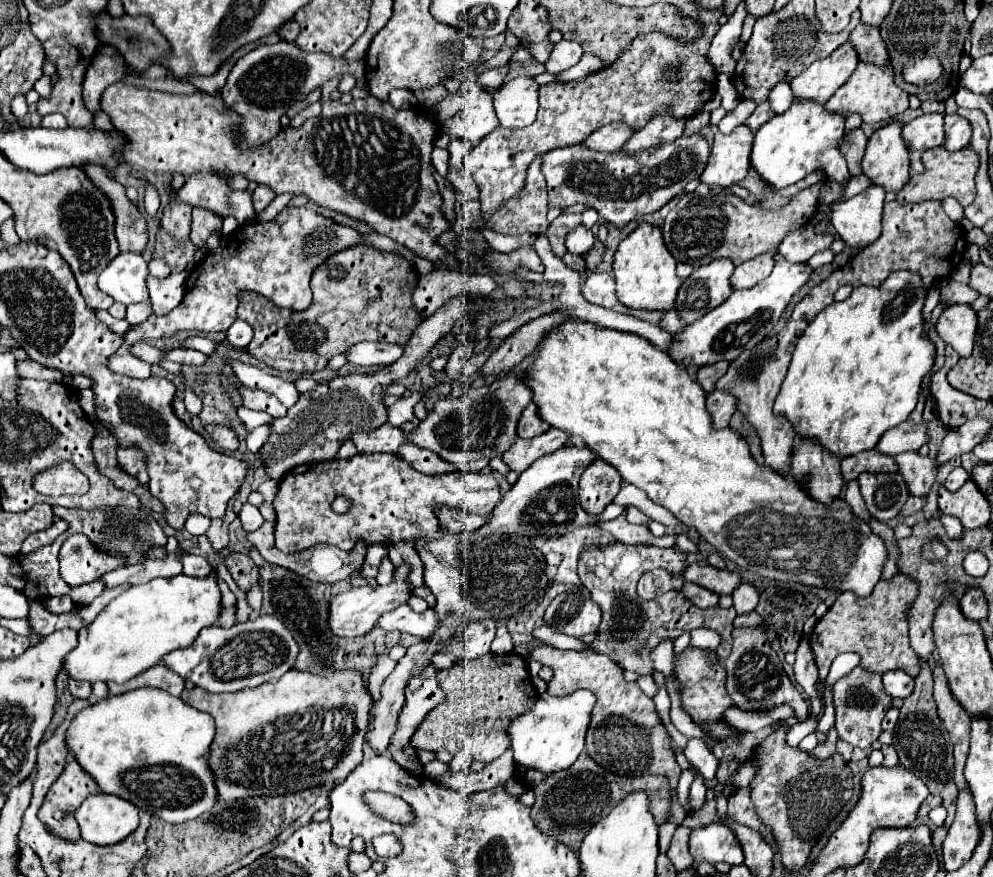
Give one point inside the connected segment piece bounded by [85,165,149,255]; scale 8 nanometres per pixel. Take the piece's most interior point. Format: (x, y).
(130, 226)

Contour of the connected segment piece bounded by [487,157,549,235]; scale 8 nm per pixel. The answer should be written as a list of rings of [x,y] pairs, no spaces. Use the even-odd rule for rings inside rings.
[[[535,157],[535,161],[527,169],[527,185],[519,195],[515,195],[491,221],[487,221],[487,227],[495,233],[503,235],[521,235],[521,233],[533,233],[541,235],[549,227],[547,221],[547,185],[545,177],[541,173],[541,157]]]

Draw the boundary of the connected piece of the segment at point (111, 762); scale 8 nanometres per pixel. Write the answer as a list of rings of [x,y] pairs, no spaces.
[[[141,687],[123,695],[111,695],[83,709],[69,727],[67,747],[81,767],[99,783],[103,793],[127,799],[141,811],[149,811],[167,823],[183,823],[211,811],[217,803],[215,775],[207,761],[213,739],[215,723],[209,713],[187,705],[179,697],[171,697],[167,691]]]

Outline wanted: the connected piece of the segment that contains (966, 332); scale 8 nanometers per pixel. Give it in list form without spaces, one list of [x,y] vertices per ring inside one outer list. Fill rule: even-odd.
[[[951,305],[947,307],[937,321],[939,337],[951,345],[961,357],[969,357],[975,345],[975,327],[977,311],[969,305]]]

